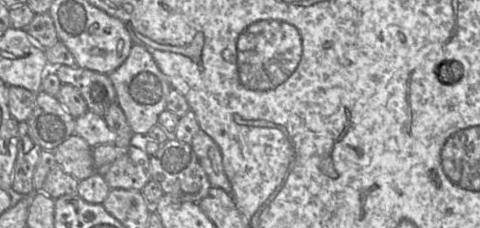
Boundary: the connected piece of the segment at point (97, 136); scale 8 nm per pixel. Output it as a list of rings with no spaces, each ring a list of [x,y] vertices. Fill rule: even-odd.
[[[87,111],[75,120],[75,134],[82,137],[92,148],[101,144],[128,146],[132,143],[130,135],[120,137],[110,130],[103,117]]]

